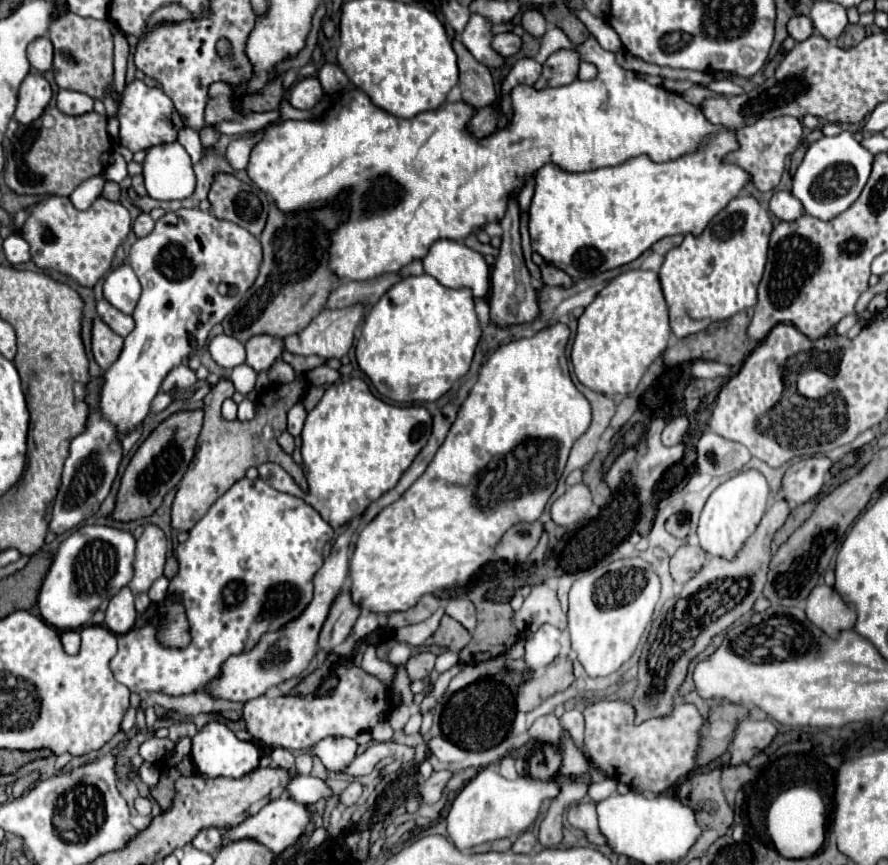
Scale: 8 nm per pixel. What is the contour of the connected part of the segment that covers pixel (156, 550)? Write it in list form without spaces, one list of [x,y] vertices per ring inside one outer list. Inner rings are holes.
[[[147,525],[143,535],[137,539],[137,557],[135,557],[135,575],[129,583],[129,589],[137,593],[147,593],[155,579],[163,575],[167,553],[167,537],[157,525]]]

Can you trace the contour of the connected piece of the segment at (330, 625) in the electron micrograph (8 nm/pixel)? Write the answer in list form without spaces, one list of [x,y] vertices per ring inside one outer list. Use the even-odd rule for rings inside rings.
[[[349,589],[341,591],[329,609],[327,621],[323,623],[323,629],[319,635],[319,649],[327,653],[331,651],[331,647],[343,643],[349,631],[353,629],[359,613],[361,613],[361,607],[353,603]]]

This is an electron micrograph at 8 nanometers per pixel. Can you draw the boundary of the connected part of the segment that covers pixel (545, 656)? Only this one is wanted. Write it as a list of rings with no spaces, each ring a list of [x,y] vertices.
[[[543,625],[539,627],[539,631],[531,635],[531,639],[525,641],[523,659],[531,671],[541,671],[559,655],[559,649],[561,649],[559,637],[561,637],[561,631],[557,627]]]

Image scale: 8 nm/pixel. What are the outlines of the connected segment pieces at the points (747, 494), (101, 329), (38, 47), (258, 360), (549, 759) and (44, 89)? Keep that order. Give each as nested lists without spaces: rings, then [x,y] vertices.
[[[757,469],[741,471],[735,477],[721,483],[709,495],[709,499],[701,511],[701,519],[699,519],[699,527],[697,527],[701,547],[711,555],[733,559],[735,553],[741,549],[743,541],[759,525],[759,521],[767,509],[767,499],[769,499],[769,485]]]
[[[95,317],[91,329],[91,351],[97,365],[103,371],[107,371],[117,361],[121,349],[123,349],[123,337],[115,335],[99,317]]]
[[[47,35],[35,39],[27,47],[27,59],[37,71],[49,71],[53,65],[53,45]]]
[[[253,335],[247,345],[247,365],[251,365],[255,371],[269,369],[283,351],[283,339],[273,335]]]
[[[561,743],[559,745],[541,745],[529,755],[529,775],[533,779],[549,781],[555,777],[561,765]]]
[[[29,73],[23,79],[21,87],[19,87],[15,119],[21,125],[27,125],[27,123],[35,121],[43,113],[43,109],[47,107],[49,101],[51,101],[51,87],[49,87],[49,83],[41,75]]]

